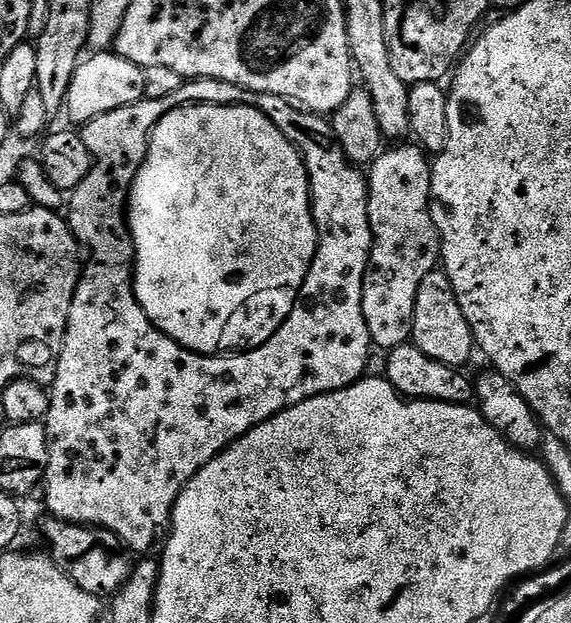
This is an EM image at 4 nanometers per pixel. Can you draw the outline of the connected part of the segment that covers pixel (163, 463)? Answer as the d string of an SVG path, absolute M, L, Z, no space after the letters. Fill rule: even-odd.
M187 80L179 85L182 86L175 93L168 94L167 97L152 98L153 96L151 96L149 99L137 101L135 105L120 107L116 111L108 111L108 115L100 115L81 126L80 135L88 147L90 156L94 158L94 166L88 171L84 183L80 183L80 187L76 187L69 194L68 209L70 205L70 213L68 212L68 220L74 238L84 250L86 258L82 278L76 287L76 295L72 299L72 311L68 315L68 327L58 360L58 377L49 390L50 410L44 422L48 435L48 467L44 478L44 490L46 489L46 505L50 508L49 516L59 521L70 521L73 525L88 525L96 529L112 531L122 540L122 544L126 546L127 550L133 551L135 554L137 554L136 552L142 553L138 555L153 554L150 552L154 548L157 550L165 542L170 532L170 520L174 514L176 499L184 491L187 483L205 465L212 463L212 459L216 459L216 455L220 455L237 437L243 437L249 429L254 429L260 423L272 419L280 411L284 411L296 403L304 403L304 399L312 399L316 395L331 393L361 381L372 352L370 332L368 331L368 323L364 323L364 307L362 306L364 275L366 268L370 266L370 252L374 246L374 236L368 219L370 187L367 174L359 166L348 160L346 152L342 149L342 144L334 138L331 122L325 116L311 113L286 101L280 95L257 93L251 89L242 89L232 83ZM187 98L226 101L230 105L251 105L254 109L259 109L264 115L268 115L268 119L272 119L272 123L276 123L276 127L280 127L283 135L298 148L306 162L306 172L310 174L310 195L314 222L318 228L318 250L313 263L310 264L306 281L298 291L298 301L292 307L288 319L278 328L276 335L272 335L272 339L268 339L259 349L248 349L241 353L217 357L205 357L202 353L194 353L190 349L185 349L180 343L173 341L168 335L161 333L150 322L148 315L140 307L140 303L134 294L134 241L130 237L130 226L128 224L130 189L134 186L134 180L140 171L140 167L146 162L146 152L150 149L150 133L156 127L156 123L160 123L160 119L164 119L164 115L167 115L172 108L180 107L180 102L187 101Z

